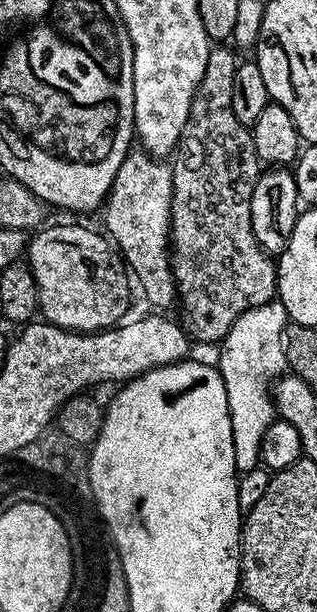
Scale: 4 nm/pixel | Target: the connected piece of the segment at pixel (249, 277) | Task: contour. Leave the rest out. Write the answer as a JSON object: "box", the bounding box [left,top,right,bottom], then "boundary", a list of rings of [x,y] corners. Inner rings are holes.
{"box":[171,44,277,343],"boundary":[[[217,44],[207,56],[207,69],[193,97],[187,124],[177,144],[173,167],[173,199],[171,200],[171,257],[177,298],[185,313],[183,325],[190,337],[201,342],[220,343],[239,316],[277,298],[277,267],[274,259],[256,242],[251,224],[251,196],[259,175],[259,159],[255,152],[250,127],[241,126],[231,112],[231,88],[239,65],[228,45]]]}

